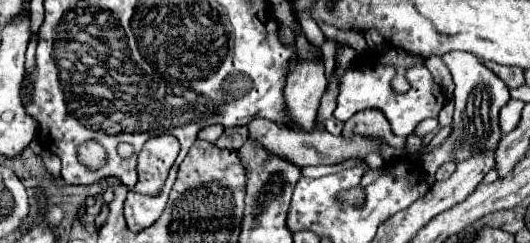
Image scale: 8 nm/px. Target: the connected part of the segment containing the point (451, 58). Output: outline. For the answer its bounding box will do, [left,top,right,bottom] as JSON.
[422,51,510,183]

